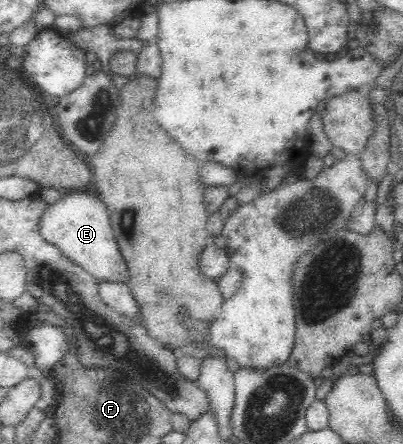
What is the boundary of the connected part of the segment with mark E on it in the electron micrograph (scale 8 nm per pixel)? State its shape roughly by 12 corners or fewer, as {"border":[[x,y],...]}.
{"border":[[65,191],[41,239],[95,279],[126,280],[98,195]]}

